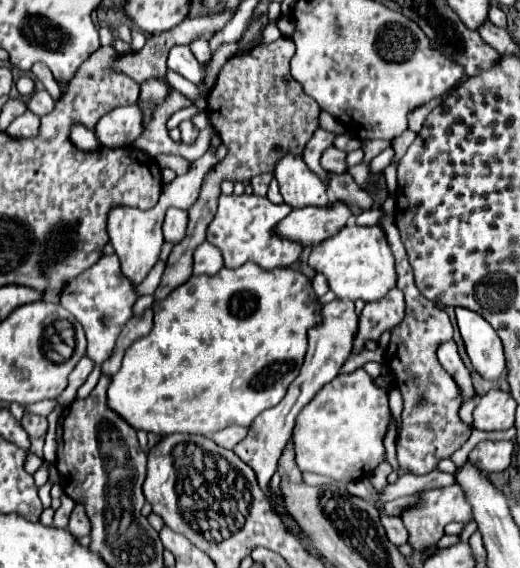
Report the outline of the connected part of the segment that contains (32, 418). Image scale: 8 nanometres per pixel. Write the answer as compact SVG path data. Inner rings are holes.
M24 414L22 418L22 426L28 432L30 438L40 438L46 434L48 430L48 420L44 416L36 416L36 414Z

